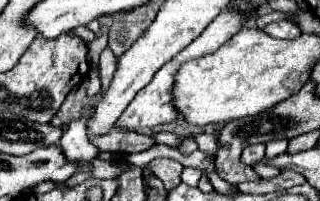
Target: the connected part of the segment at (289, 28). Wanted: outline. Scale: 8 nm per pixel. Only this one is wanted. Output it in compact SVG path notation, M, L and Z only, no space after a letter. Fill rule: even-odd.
M282 20L282 22L272 22L268 26L264 26L264 32L270 34L272 38L280 38L280 40L294 40L298 38L302 32L294 22Z

